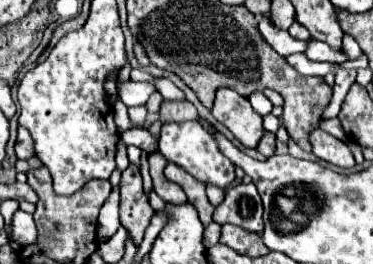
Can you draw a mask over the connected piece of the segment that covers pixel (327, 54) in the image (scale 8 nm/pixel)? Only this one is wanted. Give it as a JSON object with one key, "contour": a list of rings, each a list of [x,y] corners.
{"contour":[[[309,40],[305,56],[309,60],[315,60],[315,62],[333,62],[333,64],[347,60],[347,54],[342,49],[335,50],[325,42],[315,42],[315,40]]]}

